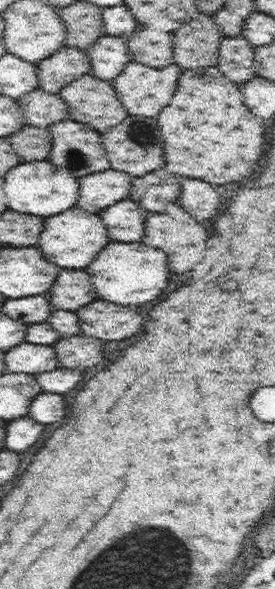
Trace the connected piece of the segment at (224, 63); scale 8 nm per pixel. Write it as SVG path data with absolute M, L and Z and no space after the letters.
M244 35L224 37L220 43L217 67L234 83L248 83L257 76L255 48Z

